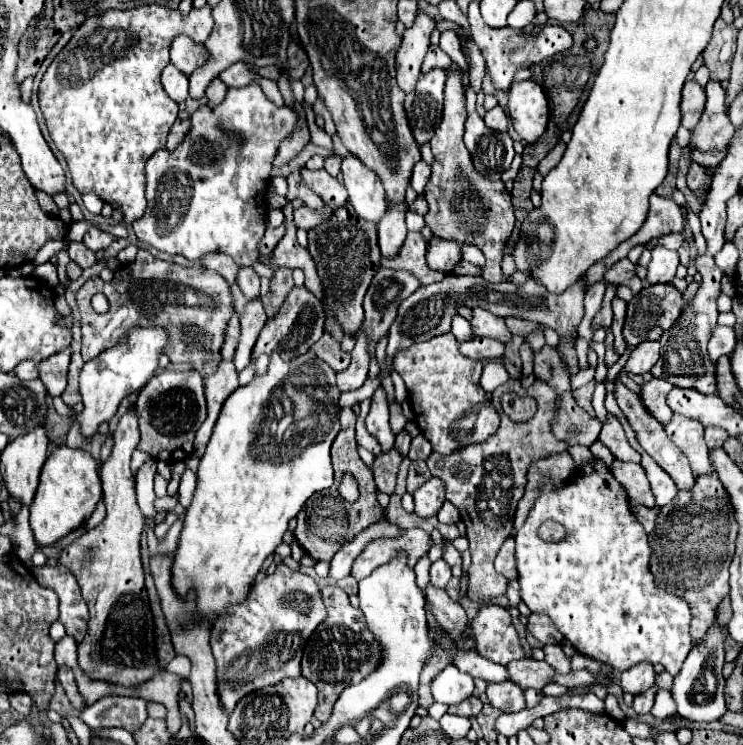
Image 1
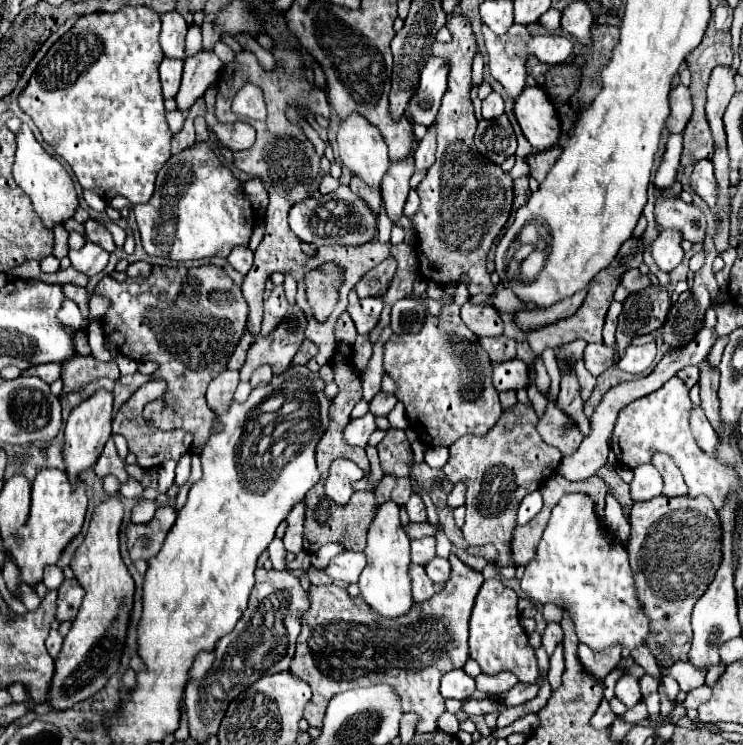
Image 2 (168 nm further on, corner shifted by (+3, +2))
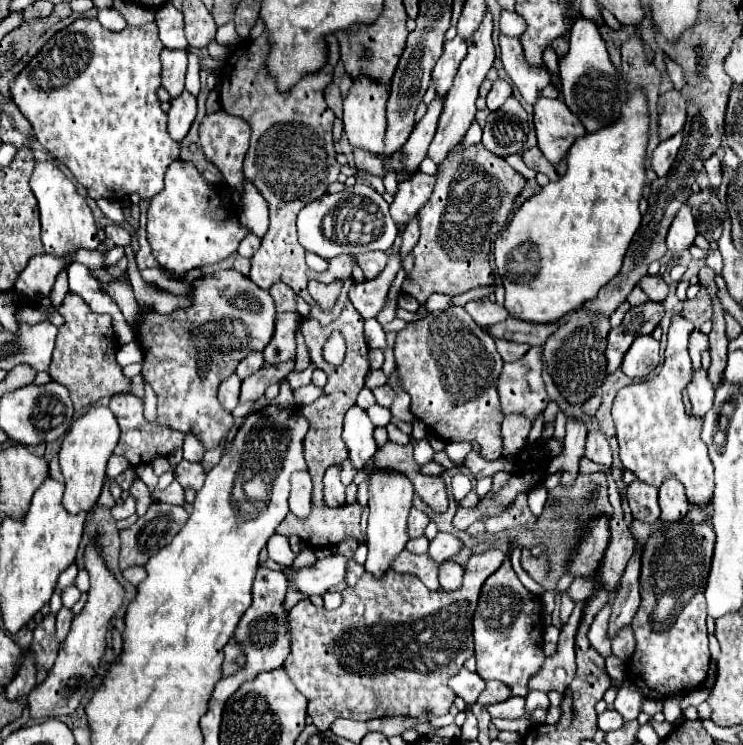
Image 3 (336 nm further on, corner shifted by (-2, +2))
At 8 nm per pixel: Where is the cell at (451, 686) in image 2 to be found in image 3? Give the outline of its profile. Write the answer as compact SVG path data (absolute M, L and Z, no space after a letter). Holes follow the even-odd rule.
M465 667L449 679L449 687L457 697L461 697L467 705L473 705L481 691L485 689L485 681L477 673L469 673Z

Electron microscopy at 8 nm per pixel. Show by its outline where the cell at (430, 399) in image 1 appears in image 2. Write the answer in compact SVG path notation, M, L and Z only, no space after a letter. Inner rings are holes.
M456 303L442 307L438 315L428 315L418 333L392 335L384 343L384 371L396 383L396 397L406 407L410 429L428 447L450 447L466 433L482 437L502 415L492 385L492 361L462 323Z

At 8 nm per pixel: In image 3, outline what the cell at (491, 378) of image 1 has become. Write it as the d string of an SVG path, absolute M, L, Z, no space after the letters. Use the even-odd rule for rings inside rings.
M531 347L519 361L505 363L497 381L503 413L521 413L531 421L545 411L547 393L541 377L541 347Z

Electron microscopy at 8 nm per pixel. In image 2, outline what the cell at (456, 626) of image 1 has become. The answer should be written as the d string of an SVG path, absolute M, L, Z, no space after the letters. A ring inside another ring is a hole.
M410 565L410 581L412 581L412 595L416 603L422 603L424 599L430 599L436 591L434 591L434 583L428 579L424 567L420 565Z

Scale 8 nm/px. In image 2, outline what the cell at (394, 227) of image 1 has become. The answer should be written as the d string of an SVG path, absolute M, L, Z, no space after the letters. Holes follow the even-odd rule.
M414 153L406 157L406 161L392 161L388 167L386 177L382 179L382 201L388 211L388 217L396 221L402 217L404 201L410 191L410 177L414 173Z

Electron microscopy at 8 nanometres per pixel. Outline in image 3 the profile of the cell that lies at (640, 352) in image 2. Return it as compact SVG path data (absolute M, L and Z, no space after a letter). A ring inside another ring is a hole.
M651 335L637 337L629 351L625 353L621 371L635 379L635 377L647 377L655 367L659 365L659 341L655 341Z

